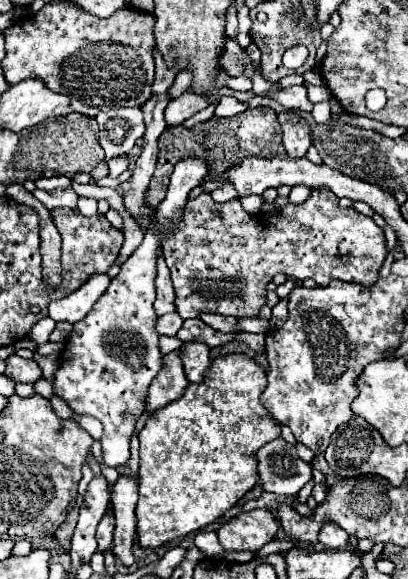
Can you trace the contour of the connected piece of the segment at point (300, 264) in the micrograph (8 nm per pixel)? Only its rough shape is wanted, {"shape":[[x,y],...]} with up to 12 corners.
{"shape":[[209,193],[163,243],[183,319],[257,317],[279,273],[377,281],[371,217],[335,193],[271,213]]}

